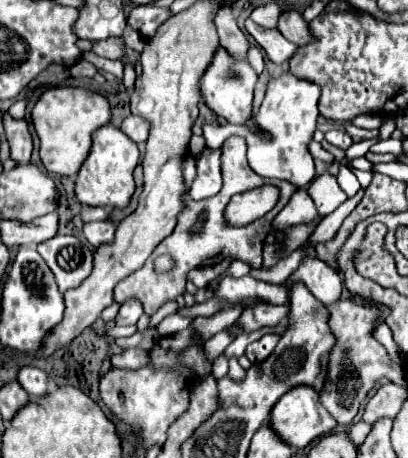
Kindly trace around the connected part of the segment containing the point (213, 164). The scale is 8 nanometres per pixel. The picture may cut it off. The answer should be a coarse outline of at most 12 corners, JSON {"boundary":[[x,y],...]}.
{"boundary":[[204,148],[196,160],[194,200],[222,188],[220,150]]}

